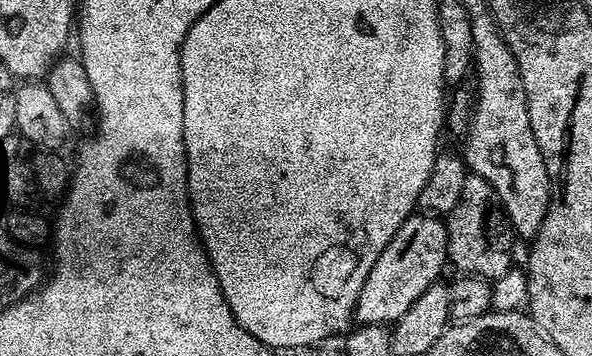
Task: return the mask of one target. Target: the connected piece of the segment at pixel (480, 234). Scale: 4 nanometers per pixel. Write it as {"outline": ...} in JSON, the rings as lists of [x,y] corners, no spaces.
{"outline":[[[467,174],[464,178],[464,190],[456,206],[445,217],[447,230],[447,254],[449,263],[455,264],[459,273],[476,276],[483,280],[499,280],[512,266],[510,260],[510,236],[506,211],[498,201],[498,195],[484,178]]]}

